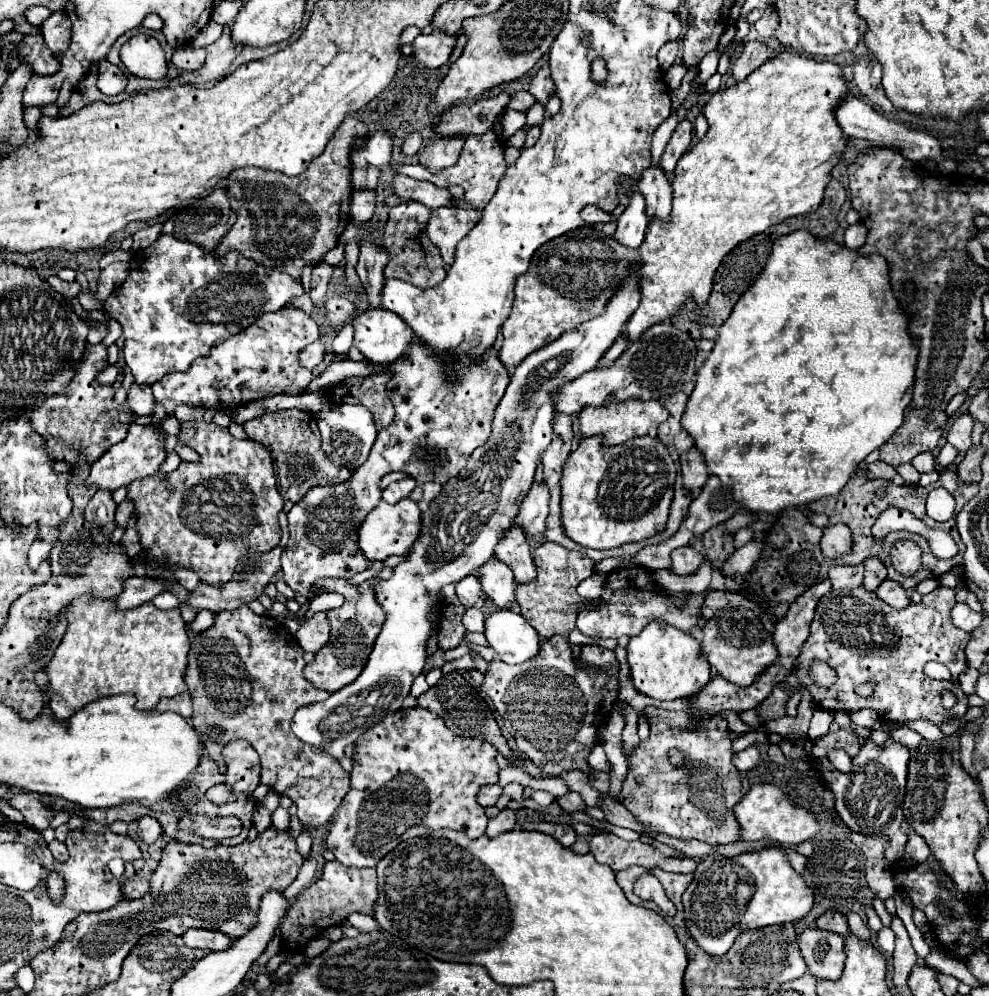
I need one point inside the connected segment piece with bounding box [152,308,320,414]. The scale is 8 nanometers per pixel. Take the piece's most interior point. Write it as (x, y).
(261, 361)

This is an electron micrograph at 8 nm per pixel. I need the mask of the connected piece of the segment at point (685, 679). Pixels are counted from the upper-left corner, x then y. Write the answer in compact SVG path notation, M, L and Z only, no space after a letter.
M650 622L638 636L630 638L628 664L632 670L632 684L640 694L656 700L676 700L692 696L710 680L710 664L702 654L700 642L666 622Z

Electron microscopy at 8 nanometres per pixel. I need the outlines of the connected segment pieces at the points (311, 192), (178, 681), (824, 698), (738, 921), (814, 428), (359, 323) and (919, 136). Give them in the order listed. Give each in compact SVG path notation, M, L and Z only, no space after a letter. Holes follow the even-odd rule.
M352 114L346 116L322 156L314 158L302 176L286 176L256 166L234 170L226 180L226 188L228 192L242 192L240 198L230 196L238 220L226 234L226 240L218 244L216 252L226 254L226 250L240 250L258 264L300 280L304 266L320 260L330 248L334 248L350 222L350 148L366 134L366 124Z
M88 594L80 596L70 608L66 636L62 638L54 660L46 670L50 678L50 708L58 720L66 720L98 698L134 692L138 698L136 708L152 710L156 708L160 698L172 698L176 694L186 692L184 672L188 666L188 650L190 638L186 622L180 616L180 608L160 610L150 602L132 610L118 610L114 598L94 598Z
M938 586L924 596L920 604L910 604L902 612L886 608L872 592L864 588L856 590L836 590L832 588L822 596L816 606L816 614L810 626L810 636L802 646L798 658L796 676L812 692L816 706L830 712L852 712L860 708L872 708L880 714L884 722L908 722L916 718L926 718L940 726L952 716L960 718L968 710L966 694L958 684L948 680L932 680L924 674L924 664L934 660L942 662L954 678L966 670L964 646L970 640L970 634L952 624L950 612L956 604L952 588ZM814 662L824 662L836 672L836 682L828 688L822 688L810 680L810 666ZM864 682L876 682L874 696L860 698L854 692L854 686ZM948 690L956 696L956 706L946 710L942 706L942 692Z
M766 848L754 854L738 854L734 858L710 854L698 864L682 902L692 938L708 954L722 956L744 930L798 922L812 910L814 896L814 890L790 866L788 856L778 848Z
M796 230L780 236L772 244L768 262L764 264L758 280L742 294L728 320L720 326L716 344L696 374L696 388L690 394L682 426L692 434L698 450L704 452L708 470L716 474L722 484L732 486L734 498L754 514L778 514L790 506L806 506L808 502L824 496L838 496L858 464L872 450L886 444L904 422L904 410L910 404L914 392L918 358L918 348L908 334L908 324L908 314L892 292L890 268L884 256L862 256L856 250L840 246L836 240L816 238L808 230Z
M370 308L354 318L354 346L372 362L392 364L412 340L410 326L386 308Z
M846 98L844 104L840 104L840 108L836 110L836 118L844 130L846 136L850 138L862 138L862 140L870 140L870 142L876 142L880 146L890 146L890 148L898 148L898 152L918 164L922 160L934 160L934 162L942 162L942 144L940 140L936 140L932 134L928 132L922 132L922 130L914 130L910 126L906 126L904 122L898 122L898 120L892 120L892 118L886 118L882 114L878 114L870 104L866 104L864 100L860 98Z

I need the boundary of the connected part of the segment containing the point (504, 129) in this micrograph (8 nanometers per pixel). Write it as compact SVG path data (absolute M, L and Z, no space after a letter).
M504 110L502 116L498 116L498 120L494 122L494 132L498 138L508 140L516 130L520 130L526 124L526 114L524 112L516 112L516 110Z

